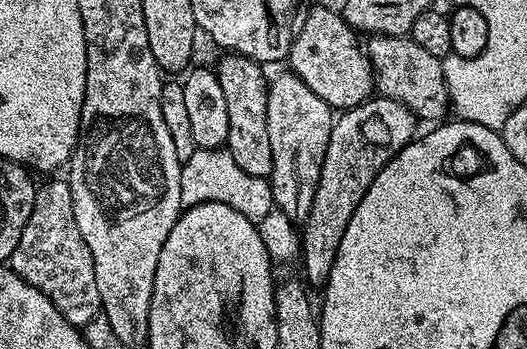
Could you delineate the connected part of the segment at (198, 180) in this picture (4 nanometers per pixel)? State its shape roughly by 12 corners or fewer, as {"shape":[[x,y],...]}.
{"shape":[[226,148],[181,166],[181,206],[231,206],[256,226],[274,211],[270,181]]}

